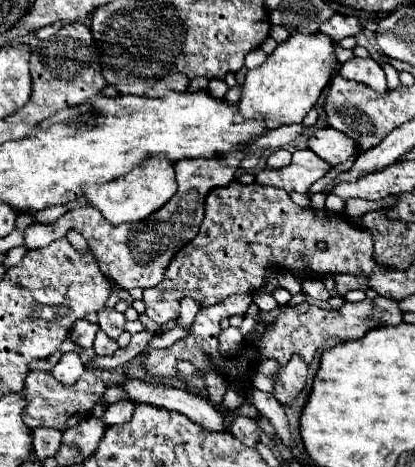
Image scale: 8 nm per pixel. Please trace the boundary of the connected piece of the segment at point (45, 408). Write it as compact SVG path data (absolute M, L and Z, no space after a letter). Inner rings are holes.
M31 371L27 375L25 381L25 397L27 397L27 407L23 413L23 421L31 427L51 427L51 429L59 429L65 431L69 427L75 427L81 419L91 415L91 409L95 407L95 403L99 403L105 395L105 381L101 377L97 377L91 371L85 371L81 375L81 379L77 381L77 385L65 387L59 381L55 381L49 373L45 371Z

